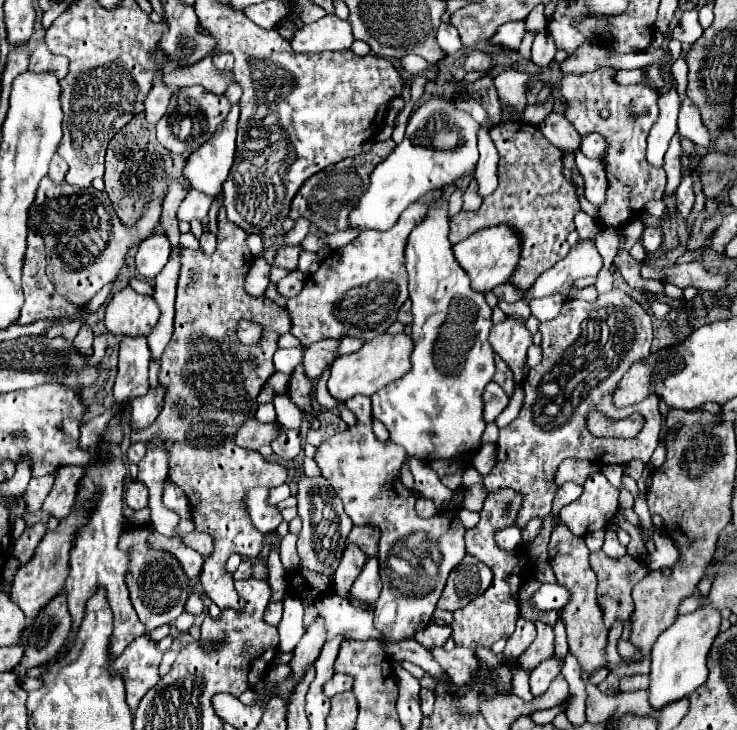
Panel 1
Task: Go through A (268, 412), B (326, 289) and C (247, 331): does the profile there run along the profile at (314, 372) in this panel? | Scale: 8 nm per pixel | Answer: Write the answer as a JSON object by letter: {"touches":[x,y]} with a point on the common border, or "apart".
{"A":"apart","B":{"touches":[321,340]},"C":"apart"}

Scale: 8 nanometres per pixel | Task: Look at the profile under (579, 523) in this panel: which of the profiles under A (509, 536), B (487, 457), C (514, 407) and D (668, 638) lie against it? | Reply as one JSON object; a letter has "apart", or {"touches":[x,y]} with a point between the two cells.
{"A":"apart","B":"apart","C":"apart","D":"apart"}

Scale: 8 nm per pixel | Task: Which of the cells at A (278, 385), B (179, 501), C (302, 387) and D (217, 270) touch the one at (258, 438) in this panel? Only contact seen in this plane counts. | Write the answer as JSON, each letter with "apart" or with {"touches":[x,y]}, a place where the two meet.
{"A":"apart","B":"apart","C":"apart","D":{"touches":[238,444]}}

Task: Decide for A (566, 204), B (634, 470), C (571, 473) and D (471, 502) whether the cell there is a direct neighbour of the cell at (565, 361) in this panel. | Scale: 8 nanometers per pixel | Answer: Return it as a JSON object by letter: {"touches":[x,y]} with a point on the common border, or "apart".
{"A":"apart","B":{"touches":[633,459]},"C":{"touches":[571,458]},"D":{"touches":[485,486]}}

